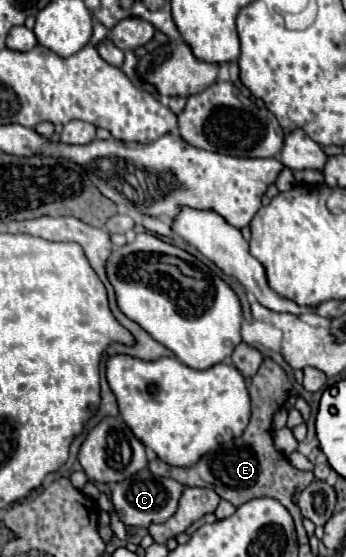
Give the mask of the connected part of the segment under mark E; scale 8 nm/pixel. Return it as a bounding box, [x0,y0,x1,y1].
[148,359,312,541]

